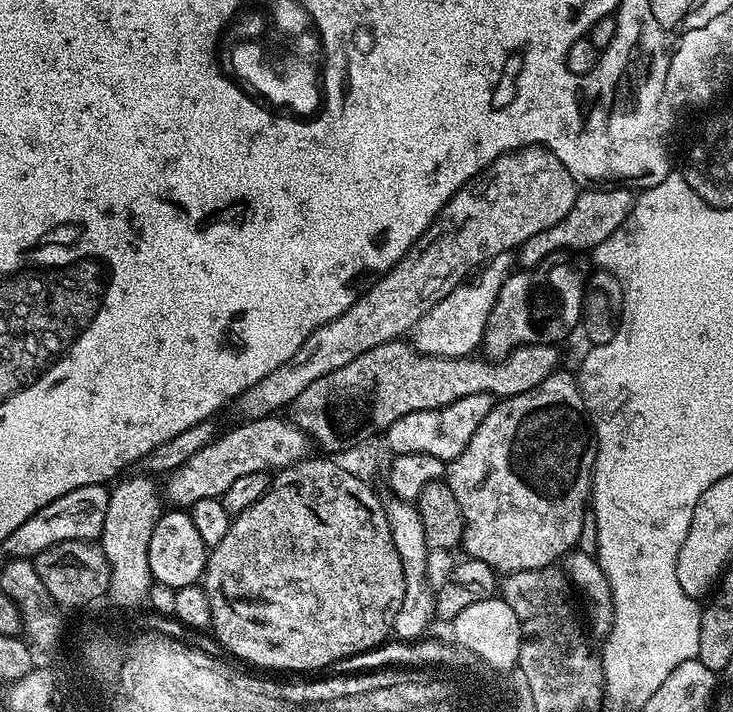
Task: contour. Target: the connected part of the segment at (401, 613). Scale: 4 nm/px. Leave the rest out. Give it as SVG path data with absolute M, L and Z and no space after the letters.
M389 495L383 501L385 520L389 526L390 538L394 542L394 550L398 550L398 558L404 564L404 599L400 601L390 621L390 628L401 641L415 641L425 635L424 627L428 624L428 612L433 611L434 600L424 593L426 589L425 572L426 557L430 549L430 541L426 535L426 525L420 518L420 511L415 503L405 502L396 495Z

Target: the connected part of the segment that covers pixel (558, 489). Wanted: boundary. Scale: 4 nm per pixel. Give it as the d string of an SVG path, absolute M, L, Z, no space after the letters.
M557 370L547 376L537 388L531 388L518 394L501 399L482 418L468 438L468 444L461 452L455 453L446 464L446 482L450 486L452 496L456 500L459 515L462 517L462 545L469 557L486 562L497 573L525 572L535 568L545 568L553 565L560 557L573 551L584 532L584 516L586 520L586 505L590 500L592 486L592 457L594 455L594 437L590 421L584 411L584 403L580 397L580 390L575 379L563 376L563 371Z

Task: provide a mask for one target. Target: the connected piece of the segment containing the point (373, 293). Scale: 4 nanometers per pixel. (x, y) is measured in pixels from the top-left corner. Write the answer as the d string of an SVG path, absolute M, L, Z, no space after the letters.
M523 146L504 153L494 163L488 165L478 178L469 180L445 201L440 213L433 218L432 225L409 245L404 255L387 272L372 282L377 284L370 285L365 292L361 291L344 312L318 326L308 335L298 353L301 364L296 364L297 362L282 364L280 368L249 385L239 393L238 401L240 400L241 406L252 418L279 413L281 411L279 408L284 402L291 403L303 388L314 382L314 378L342 366L374 346L403 337L425 308L445 291L452 272L460 272L463 268L475 269L498 254L511 253L512 248L519 249L531 236L536 236L542 230L562 222L562 218L570 214L577 195L577 180L546 146Z

